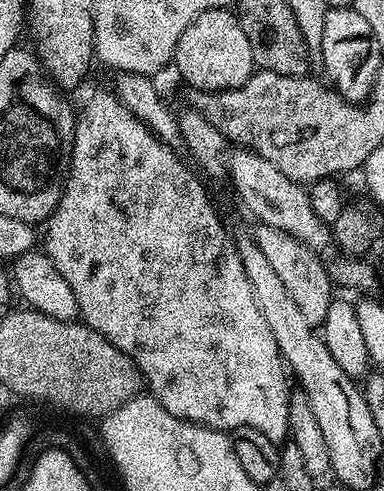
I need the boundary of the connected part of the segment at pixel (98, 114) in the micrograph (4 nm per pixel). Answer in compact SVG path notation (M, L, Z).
M119 94L92 95L84 108L79 108L76 116L76 132L72 146L72 164L68 167L68 177L64 180L64 192L54 209L54 213L46 220L48 232L42 235L42 250L50 257L54 269L66 277L66 285L74 289L74 297L78 301L79 318L87 327L102 333L106 341L110 341L122 353L126 353L136 363L147 390L160 402L166 413L174 413L174 417L185 419L187 423L198 423L205 427L214 427L218 431L231 433L237 427L253 427L277 445L289 438L288 433L288 387L289 376L286 364L280 355L278 341L274 341L274 333L270 333L270 325L266 325L266 317L262 317L262 309L258 309L258 301L254 301L254 289L250 285L250 277L246 277L246 269L242 269L242 261L236 252L233 236L228 236L208 191L196 180L197 172L187 162L176 156L177 152L163 143L132 110L120 100Z

